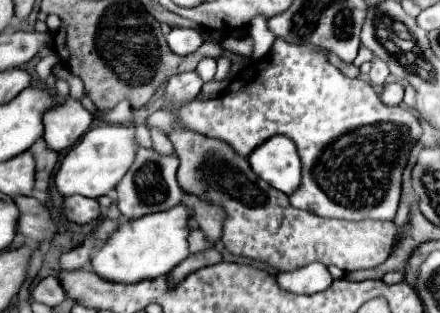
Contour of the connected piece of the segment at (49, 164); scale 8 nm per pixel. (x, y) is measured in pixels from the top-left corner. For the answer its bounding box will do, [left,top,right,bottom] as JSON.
[30,140,58,194]

